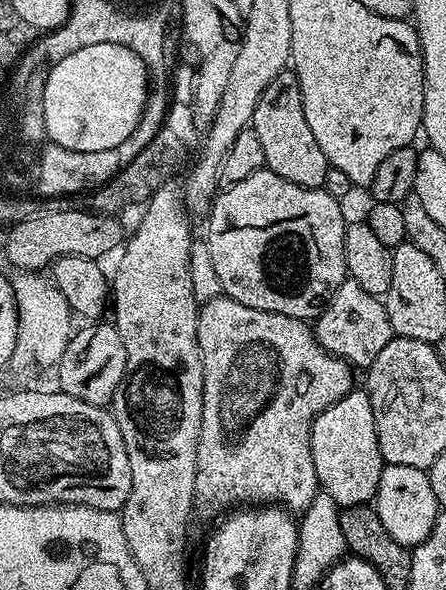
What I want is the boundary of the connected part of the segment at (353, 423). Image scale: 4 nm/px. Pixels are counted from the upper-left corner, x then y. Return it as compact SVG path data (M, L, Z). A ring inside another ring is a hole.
M355 387L333 407L325 407L311 425L313 467L322 492L328 493L343 509L374 502L385 464L373 419L373 403L366 388Z

